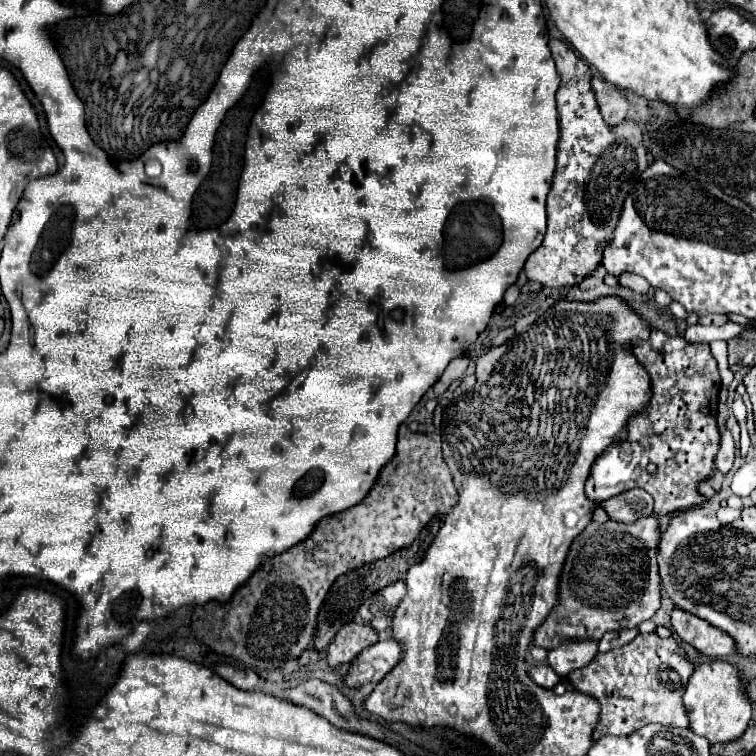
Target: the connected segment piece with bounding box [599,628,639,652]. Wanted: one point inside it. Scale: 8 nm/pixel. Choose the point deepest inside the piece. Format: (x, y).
(611, 640)

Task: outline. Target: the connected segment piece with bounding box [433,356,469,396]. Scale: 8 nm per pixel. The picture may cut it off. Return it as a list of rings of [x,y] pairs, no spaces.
[[[459,356],[459,358],[455,358],[455,360],[447,366],[447,370],[445,370],[445,372],[443,372],[443,376],[439,378],[439,382],[433,386],[435,396],[441,396],[441,394],[449,388],[449,384],[451,384],[453,380],[463,378],[463,376],[465,376],[467,366],[469,366],[469,358],[467,358],[467,356]]]

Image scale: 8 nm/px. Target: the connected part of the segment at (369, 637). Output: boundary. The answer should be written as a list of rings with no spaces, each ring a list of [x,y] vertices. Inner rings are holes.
[[[357,622],[345,624],[345,628],[341,628],[341,632],[337,632],[337,636],[333,638],[333,642],[327,648],[327,664],[331,668],[335,668],[339,664],[347,664],[363,648],[367,648],[375,642],[377,642],[377,632],[371,626],[357,624]]]

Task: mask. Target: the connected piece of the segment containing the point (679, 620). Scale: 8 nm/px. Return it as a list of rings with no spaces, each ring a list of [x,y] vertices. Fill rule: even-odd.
[[[673,608],[671,612],[671,628],[677,632],[677,636],[697,648],[703,656],[709,656],[711,660],[719,656],[727,656],[735,650],[735,642],[729,634],[721,632],[719,628],[711,626],[709,622],[693,616],[691,612],[685,612],[681,608]]]

